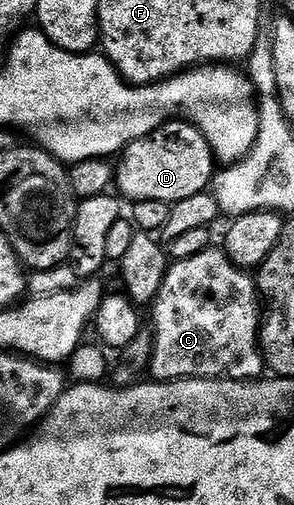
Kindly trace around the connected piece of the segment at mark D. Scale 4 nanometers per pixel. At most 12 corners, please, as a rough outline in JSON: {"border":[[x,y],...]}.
{"border":[[185,121],[129,143],[117,190],[173,205],[211,186],[214,150]]}

